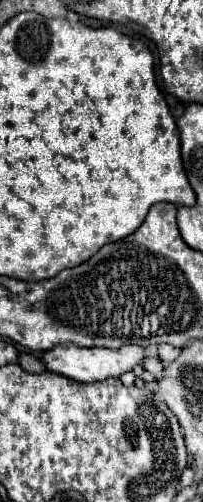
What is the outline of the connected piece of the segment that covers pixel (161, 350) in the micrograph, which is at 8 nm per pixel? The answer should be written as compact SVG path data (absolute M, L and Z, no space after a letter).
M166 344L158 346L158 358L160 358L160 360L164 360L164 364L170 364L170 360L178 358L178 354L180 354L180 352L182 352L180 348L172 348L172 346L166 346Z

